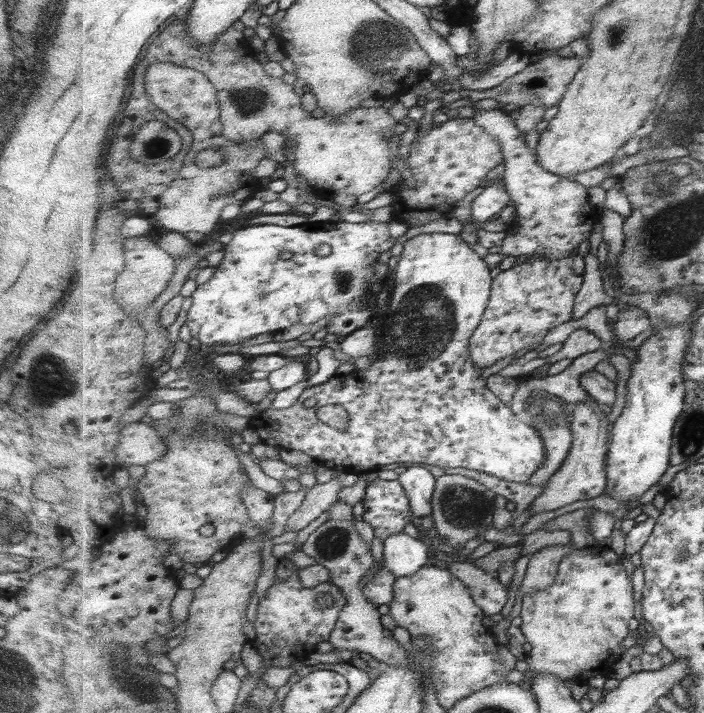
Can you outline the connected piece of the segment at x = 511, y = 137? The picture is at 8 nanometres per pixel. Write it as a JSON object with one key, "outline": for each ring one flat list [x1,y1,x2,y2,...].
{"outline":[[476,104,476,112,472,118,501,144,506,156,504,181,515,202,516,212,510,227,519,226,519,230,505,235,499,253,513,257,526,254,528,259,541,257,549,260,577,255,577,246,591,236,593,226,602,219,602,215,598,215,598,210,589,201,587,187,543,168,538,163,536,151,527,146,526,134,521,132,516,120,509,113,505,114,499,107,489,111,481,110,479,104]]}

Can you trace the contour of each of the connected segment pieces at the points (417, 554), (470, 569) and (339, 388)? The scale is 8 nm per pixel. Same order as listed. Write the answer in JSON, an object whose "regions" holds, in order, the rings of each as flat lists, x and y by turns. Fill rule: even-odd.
{"regions":[[[412,530,398,532,384,540,384,565,397,578,411,576,431,564,430,546]],[[455,559,446,569,468,587,474,601,486,616,499,614,507,606,508,589,489,572,477,568,471,560,459,562]],[[421,233,404,242,403,251,400,254,400,261,394,269,395,282,391,302,391,312,387,314,393,322,385,322,381,336,383,336,383,355,381,357,371,358,371,366,368,369,355,370,348,375,335,376,329,382,319,386,307,387,304,393,300,396,297,404,294,404,288,409,275,409,271,406,263,410,259,407,256,414,250,416,250,427,256,430,262,442,272,444,273,446,286,448,289,450,300,450,312,457,318,464,324,465,329,469,349,472,351,474,360,475,361,473,370,473,377,471,380,466,387,464,412,463,412,464,432,464,441,469,447,467,453,468,470,468,487,472,493,476,498,476,507,482,530,482,530,478,542,467,546,462,546,444,540,431,528,424,526,417,518,416,513,411,510,405,505,404,487,388,486,380,481,379,482,370,475,365,475,361,471,360,470,355,470,338,474,335,475,329,482,322,482,318,486,314,487,307,490,303,490,298,493,291,494,278,491,276,491,269,487,266,487,262,471,248,471,245,458,234,448,233],[315,398,317,404,313,407,303,407,303,401],[326,404,336,404,344,406,350,414,350,426,341,432,338,428,333,428,323,421,319,420,316,415,319,407]]]}

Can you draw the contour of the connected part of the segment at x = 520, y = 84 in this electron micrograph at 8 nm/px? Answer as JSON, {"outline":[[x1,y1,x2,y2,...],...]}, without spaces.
{"outline":[[549,55,535,64,530,64,525,71,519,72,519,75,505,80,501,86,495,86,495,88,491,88,487,92,469,90,469,94,471,94,473,100,493,99,502,106,513,104,515,109,525,108,525,106,529,106,533,102,543,102,543,106,548,109,559,104,566,96,568,87,573,83,584,62,585,60,578,56]]}

